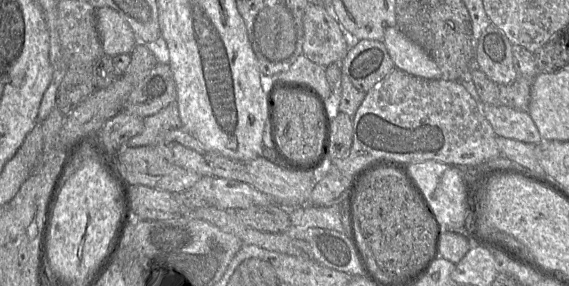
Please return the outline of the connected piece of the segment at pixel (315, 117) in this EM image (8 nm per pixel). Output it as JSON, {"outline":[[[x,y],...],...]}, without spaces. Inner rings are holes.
{"outline":[[[276,88],[272,93],[274,102],[275,139],[280,151],[289,159],[306,163],[320,152],[324,119],[318,101],[308,93]]]}

